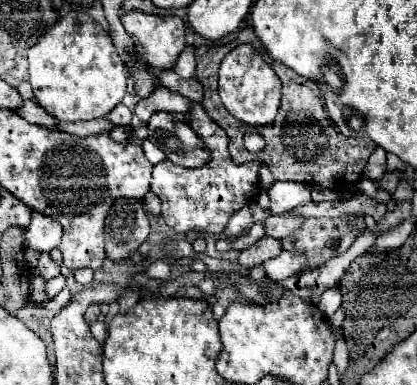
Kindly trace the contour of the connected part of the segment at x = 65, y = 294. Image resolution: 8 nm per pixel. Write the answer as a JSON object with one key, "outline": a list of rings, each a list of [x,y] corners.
{"outline":[[[64,288],[61,292],[59,292],[56,297],[54,297],[52,300],[49,302],[45,303],[37,303],[34,302],[34,300],[30,300],[32,302],[32,305],[35,306],[42,306],[44,308],[48,308],[53,313],[58,313],[64,306],[66,306],[71,299],[71,293],[68,288]]]}

